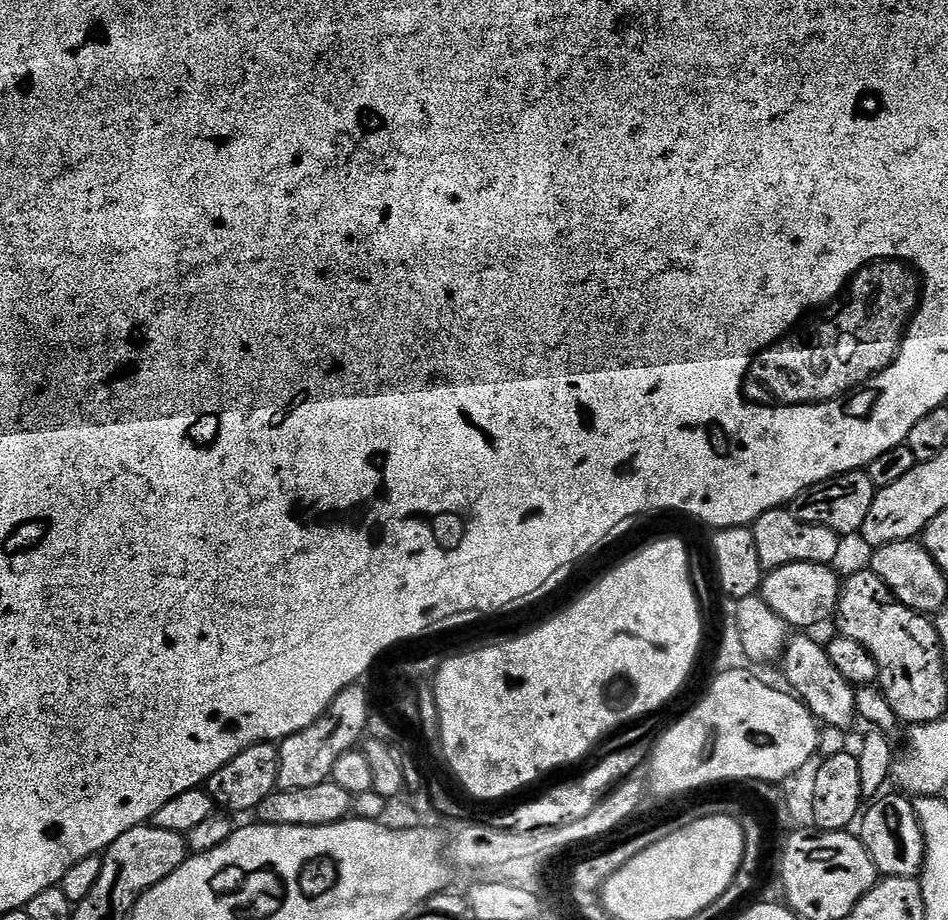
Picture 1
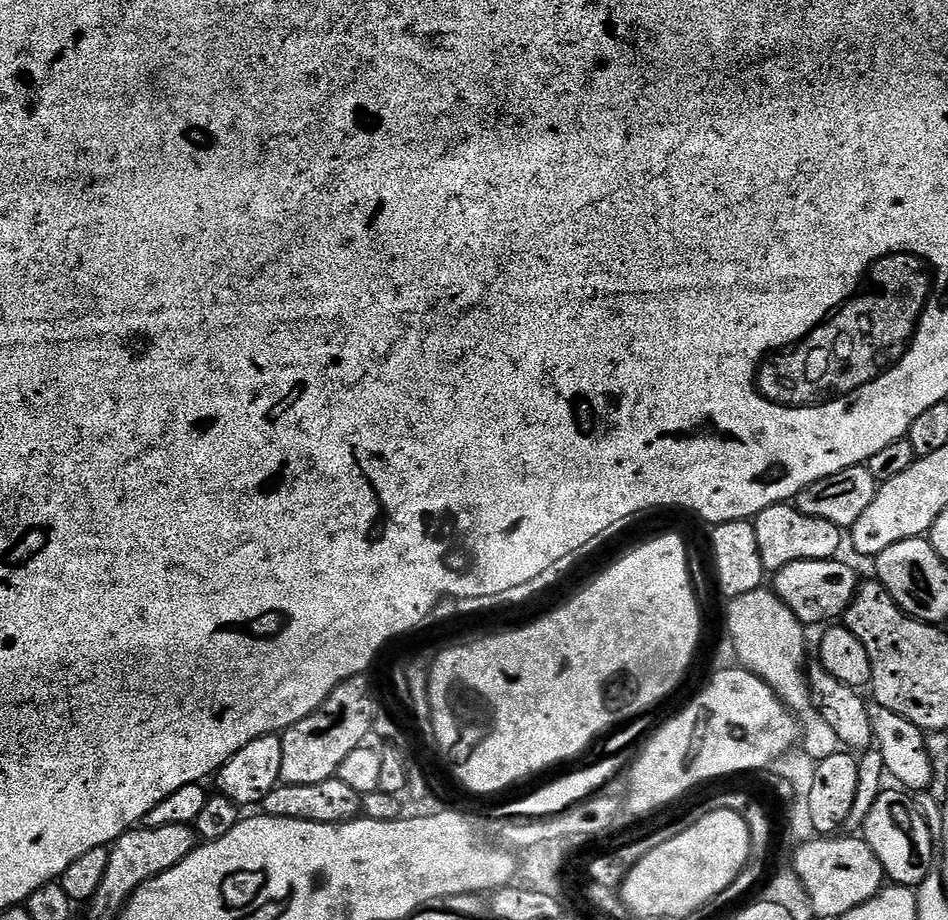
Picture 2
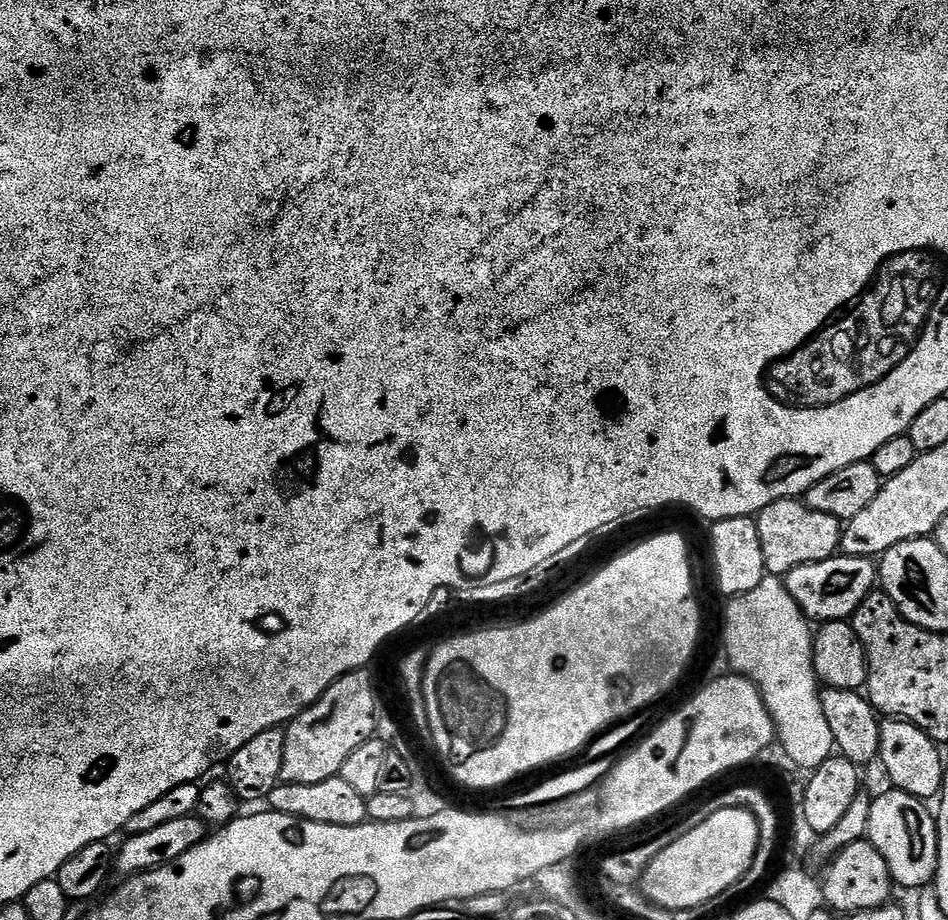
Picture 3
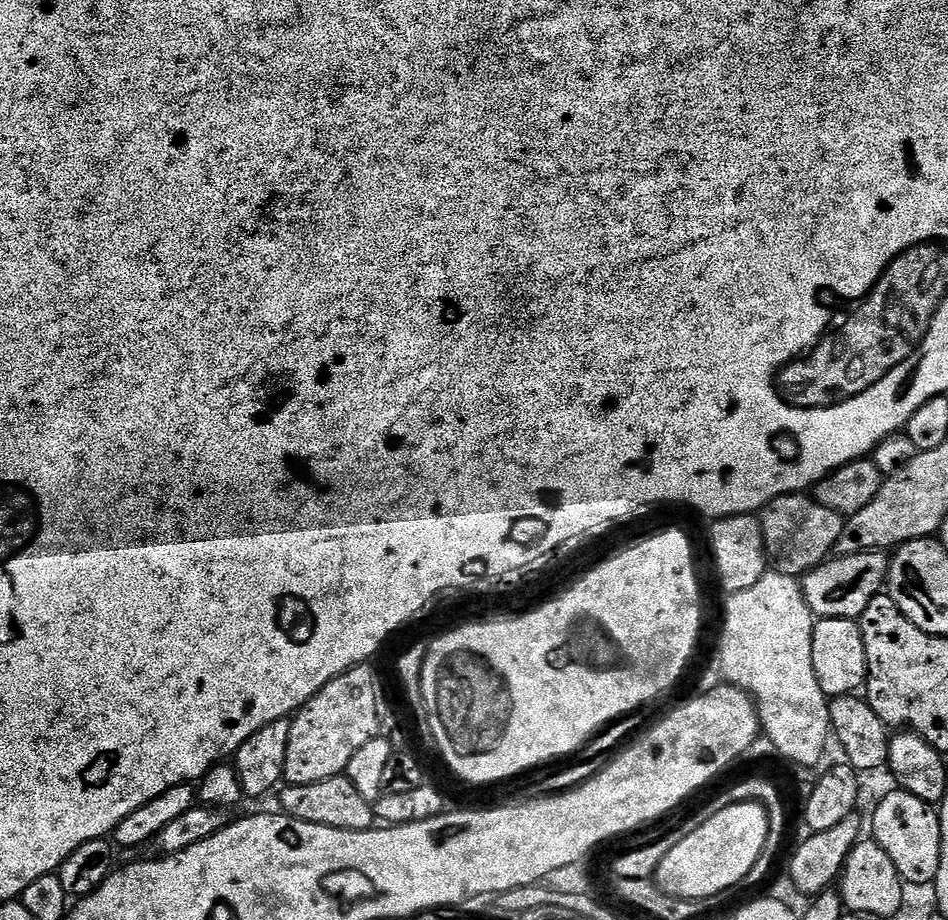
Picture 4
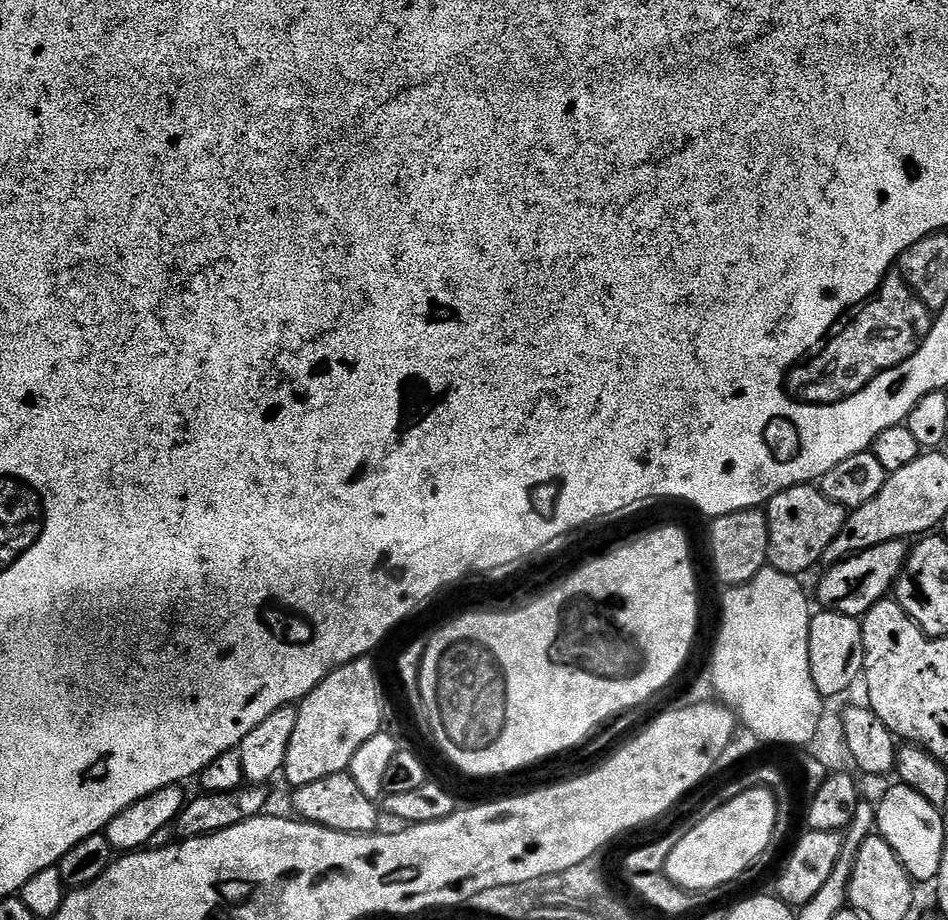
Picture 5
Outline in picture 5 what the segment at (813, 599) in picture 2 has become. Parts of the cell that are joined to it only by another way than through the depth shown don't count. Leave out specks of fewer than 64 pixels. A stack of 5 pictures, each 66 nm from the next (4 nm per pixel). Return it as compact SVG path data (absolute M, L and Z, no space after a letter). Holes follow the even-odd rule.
M891 540L831 565L816 588L816 596L820 599L819 607L830 612L863 618L870 606L885 599L893 591L896 579L900 577L900 571L908 560L909 551L909 545L904 540Z

